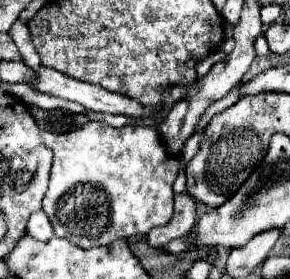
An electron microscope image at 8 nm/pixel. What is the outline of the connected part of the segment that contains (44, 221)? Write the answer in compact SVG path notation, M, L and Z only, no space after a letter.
M43 210L31 214L29 222L27 222L27 234L33 236L35 240L49 240L53 238L53 226L47 218L47 214Z

